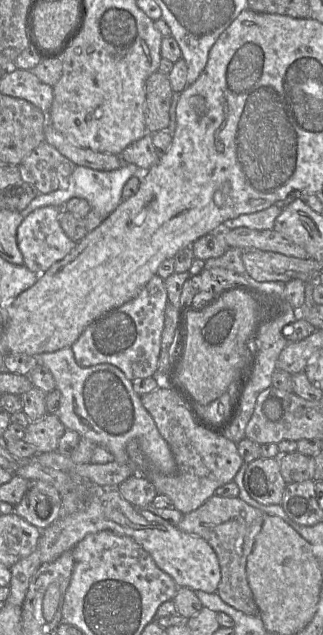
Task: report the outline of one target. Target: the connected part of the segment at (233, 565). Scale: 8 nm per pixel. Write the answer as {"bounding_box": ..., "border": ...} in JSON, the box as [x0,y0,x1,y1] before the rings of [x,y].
{"bounding_box":[177,496,266,616],"border":[[[211,496],[198,509],[184,514],[177,527],[183,532],[203,538],[215,551],[221,571],[216,593],[231,607],[249,616],[259,615],[259,609],[246,576],[246,562],[260,532],[266,513],[238,497]]]}

